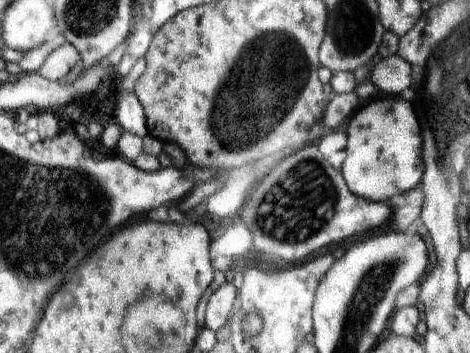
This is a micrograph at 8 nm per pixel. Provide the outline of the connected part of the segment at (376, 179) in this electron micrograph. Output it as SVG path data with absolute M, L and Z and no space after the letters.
M376 95L353 113L346 130L346 158L340 174L352 194L367 201L387 203L392 196L420 186L424 174L423 144L410 102Z

